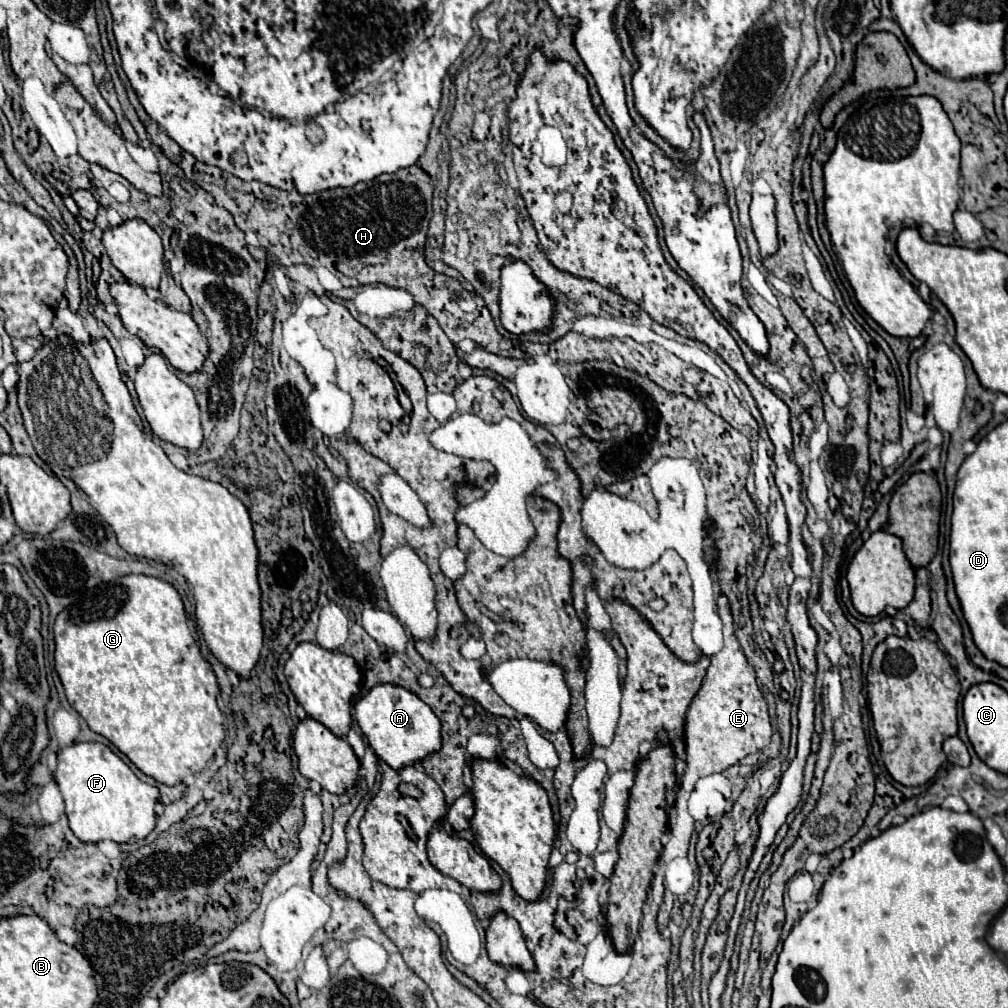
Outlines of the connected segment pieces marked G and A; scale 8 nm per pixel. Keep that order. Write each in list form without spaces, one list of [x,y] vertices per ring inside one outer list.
[[[124,575],[118,579],[112,579],[108,583],[98,585],[90,597],[86,597],[84,601],[78,601],[74,605],[68,605],[54,623],[54,640],[55,640],[55,669],[60,675],[60,681],[64,685],[66,691],[66,699],[68,703],[80,713],[80,717],[88,723],[88,727],[96,733],[100,733],[102,737],[106,737],[120,753],[124,753],[144,775],[154,777],[158,783],[164,785],[178,785],[182,783],[184,777],[194,775],[198,771],[204,769],[204,765],[208,761],[214,759],[216,749],[222,745],[224,737],[226,737],[226,729],[224,729],[224,713],[218,707],[218,697],[220,697],[220,687],[218,687],[218,679],[210,667],[210,663],[202,657],[198,641],[194,639],[192,631],[186,625],[186,611],[184,611],[184,603],[182,597],[178,595],[176,587],[156,579],[156,577],[148,577],[148,575]]]
[[[376,685],[354,705],[356,721],[366,735],[372,751],[392,769],[410,767],[440,751],[440,721],[432,709],[414,693],[398,685]]]

